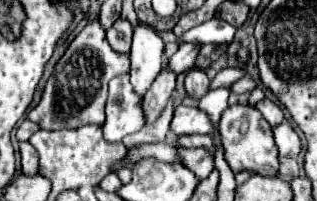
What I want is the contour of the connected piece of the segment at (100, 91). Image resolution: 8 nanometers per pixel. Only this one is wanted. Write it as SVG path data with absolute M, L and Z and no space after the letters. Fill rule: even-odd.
M90 22L68 46L64 56L58 60L52 78L48 78L42 100L36 108L30 110L30 120L44 130L74 130L86 124L104 124L104 106L108 98L108 82L128 72L128 56L118 54L108 46L106 32L98 22ZM102 46L102 64L96 64L98 50Z

